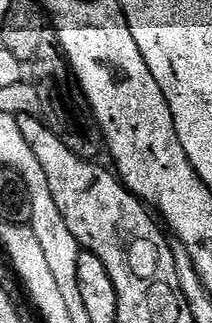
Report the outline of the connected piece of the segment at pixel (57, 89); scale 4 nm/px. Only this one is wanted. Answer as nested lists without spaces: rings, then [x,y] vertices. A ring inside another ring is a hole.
[[[45,40],[39,48],[37,55],[30,63],[30,81],[38,88],[38,96],[42,100],[42,111],[46,117],[46,125],[53,130],[83,162],[94,162],[97,166],[105,168],[112,166],[112,155],[108,152],[108,145],[104,143],[104,133],[97,124],[96,117],[88,107],[88,100],[76,81],[72,67],[68,65],[68,58],[55,41]]]

